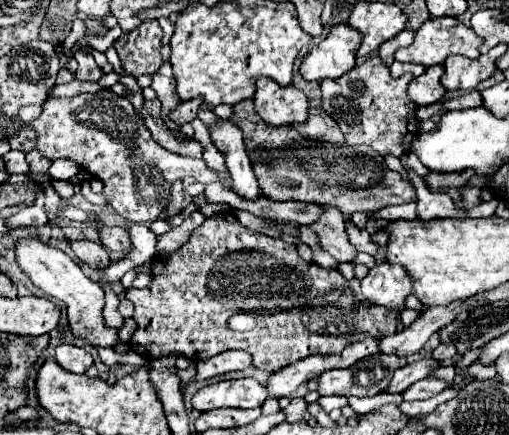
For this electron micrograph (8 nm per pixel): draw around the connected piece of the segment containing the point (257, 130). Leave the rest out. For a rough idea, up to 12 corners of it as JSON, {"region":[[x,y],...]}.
{"region":[[252,98],[230,122],[270,200],[342,214],[416,200],[370,146],[266,126]]}

